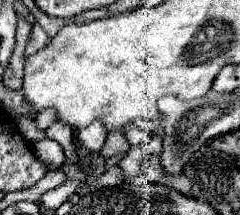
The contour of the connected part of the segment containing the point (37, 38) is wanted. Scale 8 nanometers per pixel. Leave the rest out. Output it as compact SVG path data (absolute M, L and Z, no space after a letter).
M34 24L34 26L32 26L30 44L32 44L32 50L24 50L24 54L26 54L26 56L32 56L34 52L38 52L38 50L44 46L44 30L42 30L38 24Z

